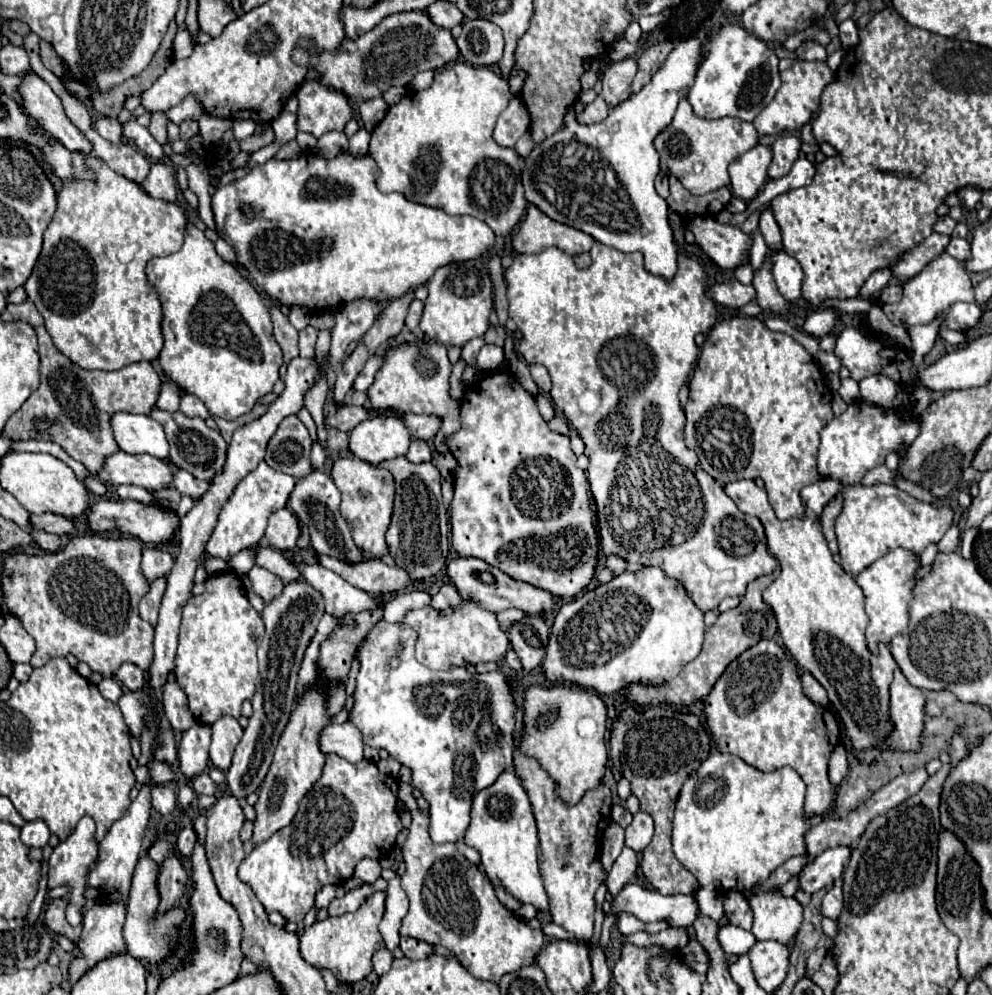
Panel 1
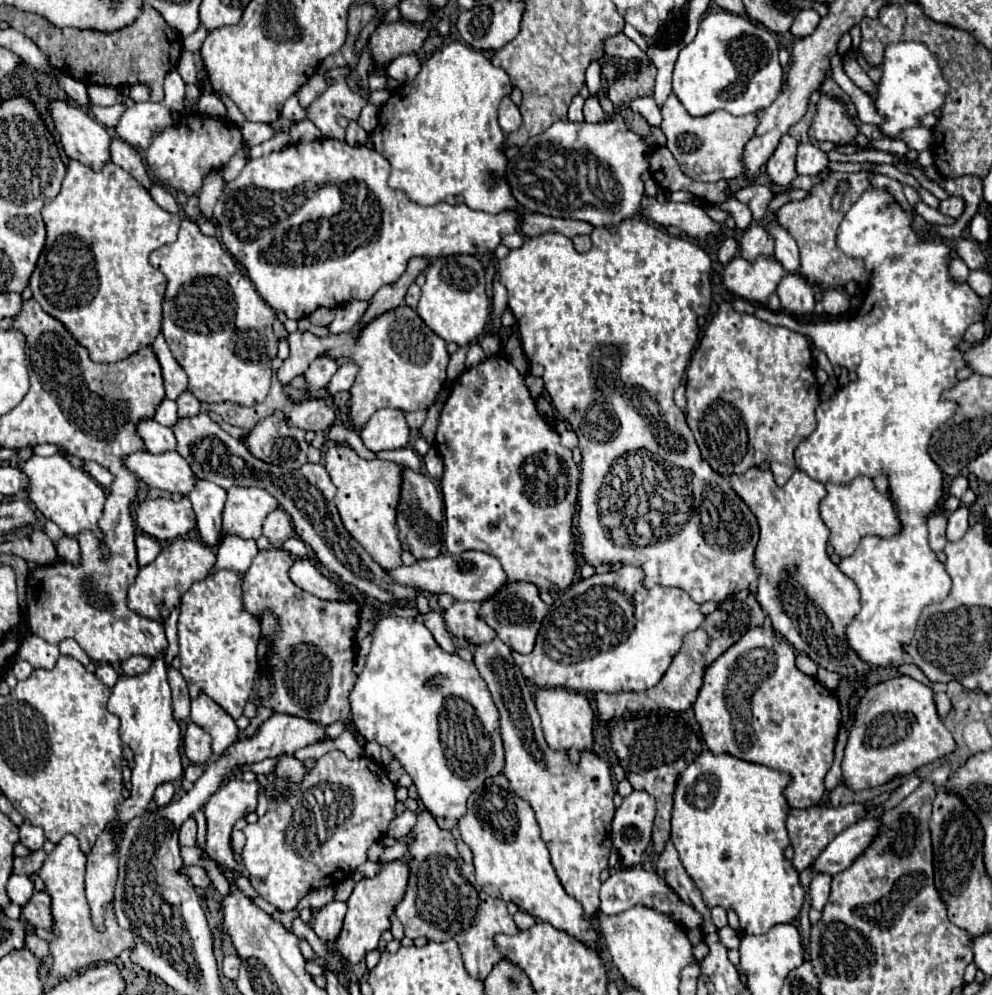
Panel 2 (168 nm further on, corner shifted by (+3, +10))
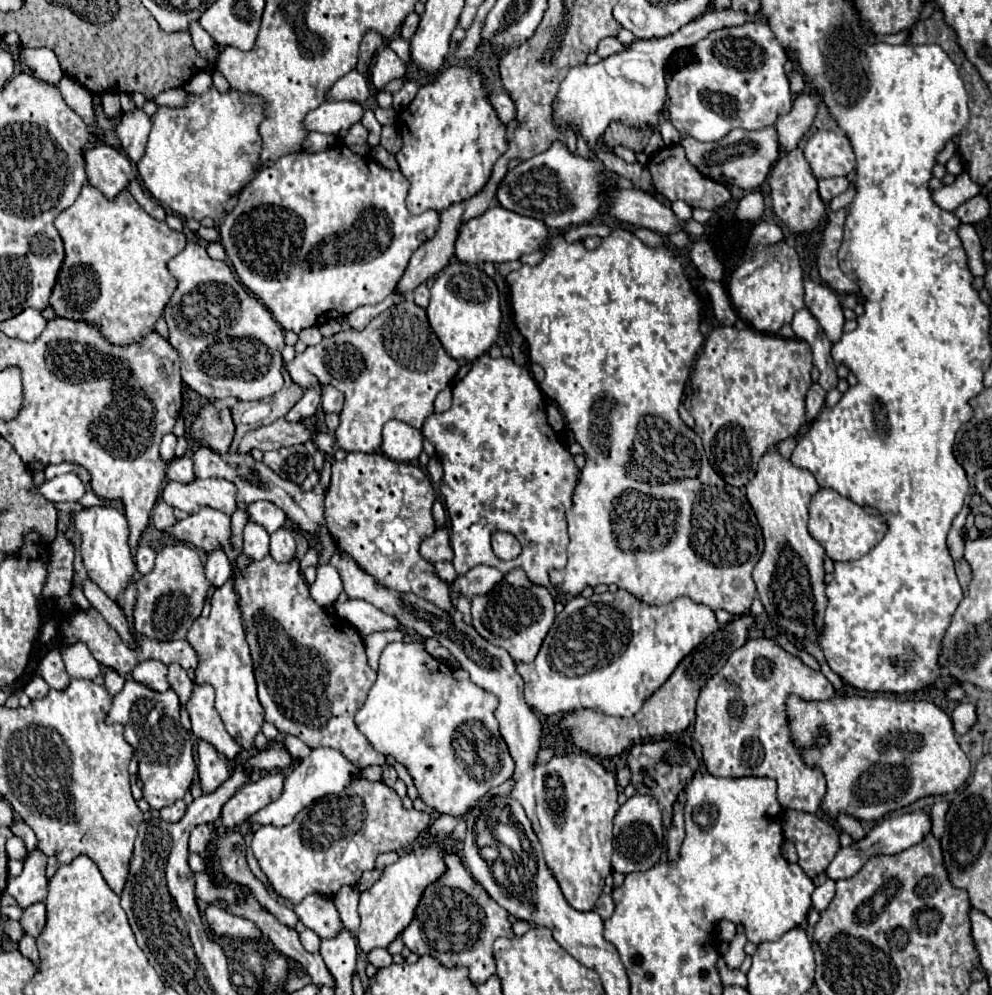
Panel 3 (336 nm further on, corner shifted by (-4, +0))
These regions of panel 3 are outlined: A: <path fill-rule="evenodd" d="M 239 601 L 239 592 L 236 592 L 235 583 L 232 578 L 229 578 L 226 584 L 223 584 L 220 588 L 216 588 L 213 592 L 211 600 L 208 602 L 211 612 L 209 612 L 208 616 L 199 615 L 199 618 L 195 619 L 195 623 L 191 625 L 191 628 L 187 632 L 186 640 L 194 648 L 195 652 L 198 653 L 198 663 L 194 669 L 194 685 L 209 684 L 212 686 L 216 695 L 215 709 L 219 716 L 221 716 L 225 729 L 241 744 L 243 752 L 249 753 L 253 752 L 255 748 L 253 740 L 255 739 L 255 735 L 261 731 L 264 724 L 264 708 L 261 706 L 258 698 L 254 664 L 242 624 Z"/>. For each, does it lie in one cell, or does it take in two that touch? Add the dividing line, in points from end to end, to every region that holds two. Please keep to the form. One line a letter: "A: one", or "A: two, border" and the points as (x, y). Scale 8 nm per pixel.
A: one

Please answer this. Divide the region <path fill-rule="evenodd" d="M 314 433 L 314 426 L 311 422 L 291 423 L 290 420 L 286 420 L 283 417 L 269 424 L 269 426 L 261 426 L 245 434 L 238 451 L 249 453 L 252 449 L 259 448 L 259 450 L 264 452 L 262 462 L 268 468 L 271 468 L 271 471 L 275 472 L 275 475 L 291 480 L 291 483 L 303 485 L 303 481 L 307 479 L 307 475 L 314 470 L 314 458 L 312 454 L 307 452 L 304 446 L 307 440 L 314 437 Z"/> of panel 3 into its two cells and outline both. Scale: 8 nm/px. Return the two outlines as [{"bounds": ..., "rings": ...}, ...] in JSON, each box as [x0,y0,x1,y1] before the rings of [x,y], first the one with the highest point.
[{"bounds":[238,417,314,453],"rings":[[[283,417],[269,426],[261,426],[245,434],[238,451],[249,453],[252,449],[259,448],[265,452],[286,446],[305,444],[307,440],[314,437],[314,433],[314,426],[311,422],[291,423],[290,420]]]},{"bounds":[262,444,314,485],"rings":[[[296,444],[265,451],[262,462],[275,475],[291,480],[291,483],[303,485],[307,475],[314,470],[314,458],[305,448],[304,444]]]}]

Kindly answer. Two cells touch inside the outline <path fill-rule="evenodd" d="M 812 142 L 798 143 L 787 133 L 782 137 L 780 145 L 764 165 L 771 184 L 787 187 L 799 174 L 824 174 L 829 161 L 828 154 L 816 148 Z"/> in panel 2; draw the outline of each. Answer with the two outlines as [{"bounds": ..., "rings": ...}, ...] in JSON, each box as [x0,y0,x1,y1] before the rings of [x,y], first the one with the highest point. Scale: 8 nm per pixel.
[{"bounds":[764,134,799,186],"rings":[[[785,134],[780,140],[780,145],[772,153],[768,162],[764,165],[766,174],[771,180],[771,184],[778,186],[790,186],[790,182],[795,180],[797,174],[796,157],[799,143],[793,136]]]},{"bounds":[796,140,829,175],"rings":[[[812,140],[806,143],[799,143],[796,157],[796,170],[800,175],[824,174],[828,166],[829,157],[827,152],[816,148]]]}]

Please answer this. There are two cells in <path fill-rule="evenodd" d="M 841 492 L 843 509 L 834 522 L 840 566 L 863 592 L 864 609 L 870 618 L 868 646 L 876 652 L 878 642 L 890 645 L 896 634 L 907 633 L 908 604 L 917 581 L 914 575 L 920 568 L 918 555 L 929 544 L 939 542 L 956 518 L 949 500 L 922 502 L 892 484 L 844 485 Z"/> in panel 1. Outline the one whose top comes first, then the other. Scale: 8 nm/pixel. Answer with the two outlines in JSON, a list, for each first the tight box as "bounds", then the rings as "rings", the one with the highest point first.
[{"bounds":[834,484,956,577],"rings":[[[892,484],[844,485],[841,492],[844,504],[834,522],[834,532],[839,544],[840,566],[851,577],[858,576],[875,560],[895,549],[921,554],[929,544],[939,542],[956,522],[953,508],[947,504],[949,500],[922,502]]]},{"bounds":[854,549,920,652],"rings":[[[903,549],[889,551],[886,556],[879,558],[854,577],[864,595],[864,609],[870,621],[866,635],[870,650],[876,652],[878,642],[890,645],[896,634],[907,633],[908,604],[912,599],[912,588],[916,584],[914,578],[920,568],[918,555]]]}]

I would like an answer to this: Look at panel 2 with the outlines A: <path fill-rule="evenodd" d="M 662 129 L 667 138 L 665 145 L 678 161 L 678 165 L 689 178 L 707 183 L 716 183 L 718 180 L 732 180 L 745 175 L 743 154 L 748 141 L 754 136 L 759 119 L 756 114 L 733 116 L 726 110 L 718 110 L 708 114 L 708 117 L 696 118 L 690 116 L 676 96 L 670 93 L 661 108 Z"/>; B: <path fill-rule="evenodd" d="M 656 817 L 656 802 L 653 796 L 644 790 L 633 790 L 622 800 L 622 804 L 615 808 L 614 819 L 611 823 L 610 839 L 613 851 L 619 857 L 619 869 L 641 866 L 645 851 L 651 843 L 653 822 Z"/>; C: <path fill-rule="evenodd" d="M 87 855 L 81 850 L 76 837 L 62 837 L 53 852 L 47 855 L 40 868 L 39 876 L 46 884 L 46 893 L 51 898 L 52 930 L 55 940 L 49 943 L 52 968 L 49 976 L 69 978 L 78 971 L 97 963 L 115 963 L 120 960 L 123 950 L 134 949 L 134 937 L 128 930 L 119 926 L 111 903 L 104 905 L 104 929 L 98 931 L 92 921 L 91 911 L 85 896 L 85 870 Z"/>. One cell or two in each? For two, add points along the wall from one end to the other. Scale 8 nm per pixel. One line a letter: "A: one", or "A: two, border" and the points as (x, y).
A: one
B: one
C: one

